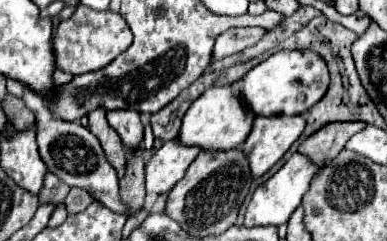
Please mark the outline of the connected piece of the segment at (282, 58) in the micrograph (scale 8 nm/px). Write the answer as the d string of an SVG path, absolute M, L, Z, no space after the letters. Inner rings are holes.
M282 50L254 66L244 74L240 84L240 96L244 104L256 116L294 116L304 114L310 106L314 106L328 90L328 68L324 60L310 50Z

